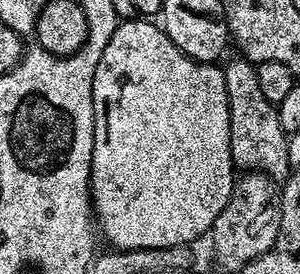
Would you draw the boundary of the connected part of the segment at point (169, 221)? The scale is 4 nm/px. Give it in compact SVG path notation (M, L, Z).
M124 20L117 25L110 36L106 48L102 52L102 60L98 60L98 68L94 72L92 85L92 115L94 116L94 140L92 141L92 181L90 197L95 221L99 233L108 241L109 247L117 250L133 250L134 248L170 248L171 246L187 246L203 239L208 229L218 220L218 212L226 208L226 200L230 200L234 185L234 167L230 152L230 112L226 96L226 80L224 71L219 65L211 62L199 62L186 56L178 49L159 25L152 20Z

